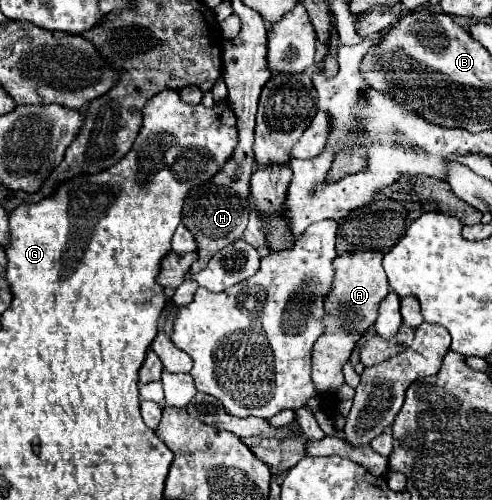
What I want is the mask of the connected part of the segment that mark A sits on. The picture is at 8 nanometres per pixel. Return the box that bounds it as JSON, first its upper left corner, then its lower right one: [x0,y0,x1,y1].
[312,251,388,393]

